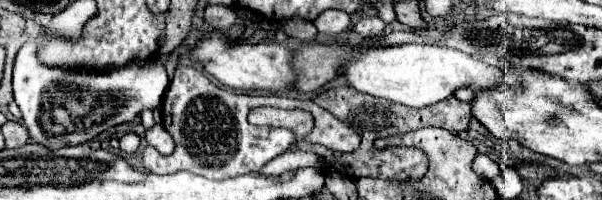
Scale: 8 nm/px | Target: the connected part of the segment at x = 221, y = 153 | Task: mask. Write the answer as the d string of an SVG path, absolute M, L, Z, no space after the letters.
M178 67L172 83L164 95L162 109L166 109L166 131L172 135L176 149L172 155L162 157L154 147L142 151L142 167L148 173L176 173L190 171L208 179L228 179L246 173L260 173L260 169L290 149L296 137L288 129L268 129L248 123L248 111L256 105L270 107L306 107L314 115L314 129L308 133L310 143L320 143L332 151L354 151L360 145L360 137L350 125L338 121L330 111L322 109L314 101L300 101L278 95L242 95L220 89L196 67Z

